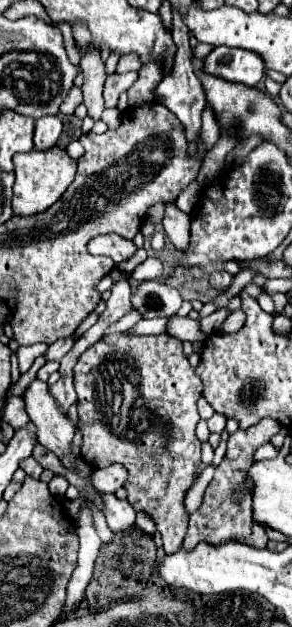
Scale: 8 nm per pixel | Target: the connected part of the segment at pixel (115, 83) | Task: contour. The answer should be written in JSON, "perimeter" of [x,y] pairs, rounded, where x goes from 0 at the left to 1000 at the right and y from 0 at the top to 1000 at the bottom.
{"perimeter":[[[435,115],[435,118],[373,118],[366,121],[366,131],[360,131],[360,140],[353,140],[353,156],[360,156],[360,169],[366,172],[394,172],[401,163],[408,163],[408,150],[421,144],[442,144],[442,137],[469,128],[469,118],[462,115]]]}

